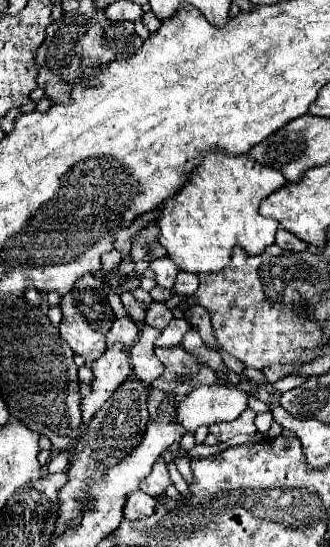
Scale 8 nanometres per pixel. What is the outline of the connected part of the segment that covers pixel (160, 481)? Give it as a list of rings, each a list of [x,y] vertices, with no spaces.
[[[158,458],[152,468],[152,474],[142,482],[142,492],[158,498],[168,486],[172,486],[170,474],[168,474],[168,464],[162,458]]]

